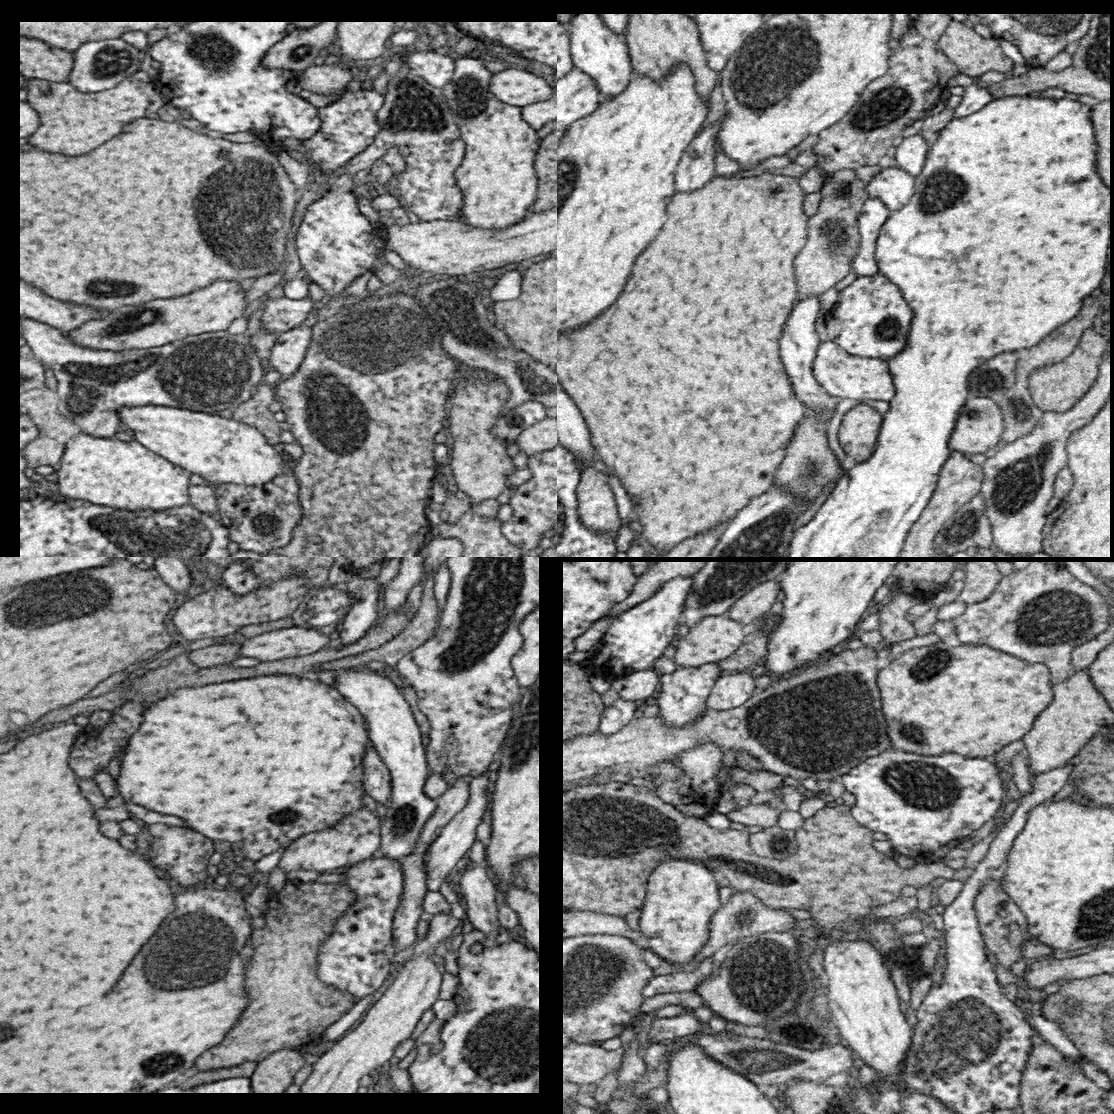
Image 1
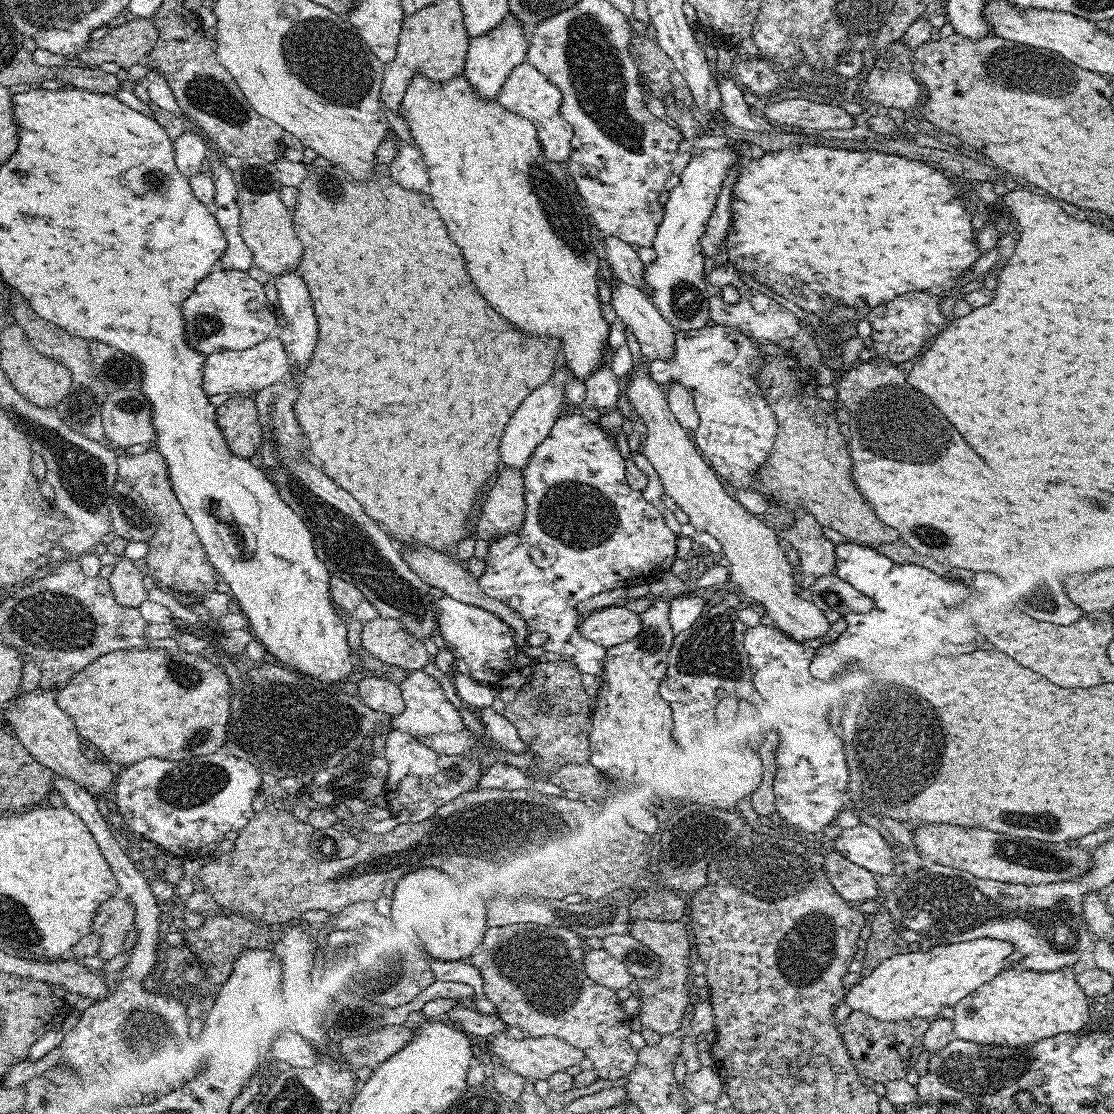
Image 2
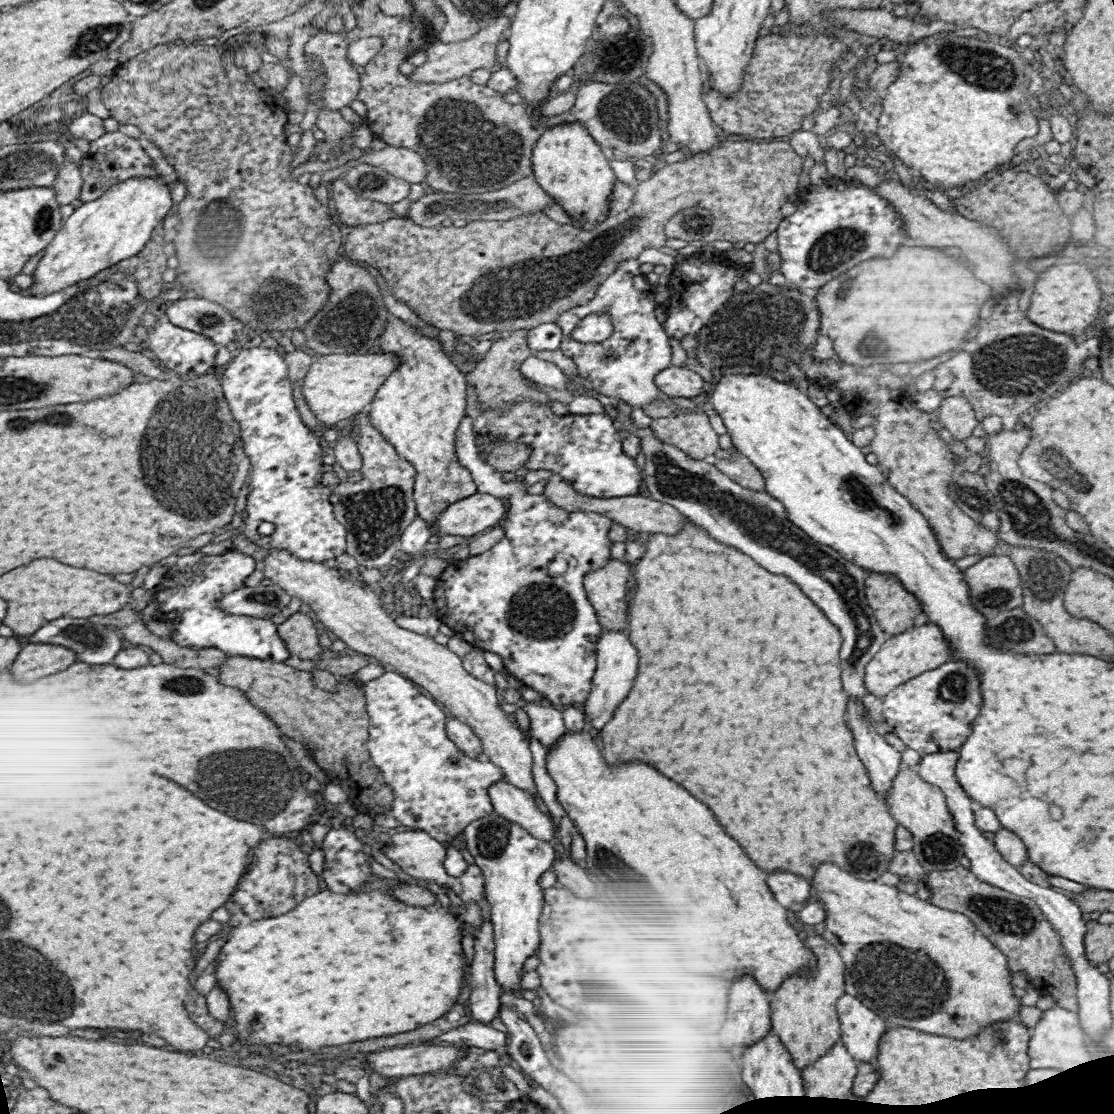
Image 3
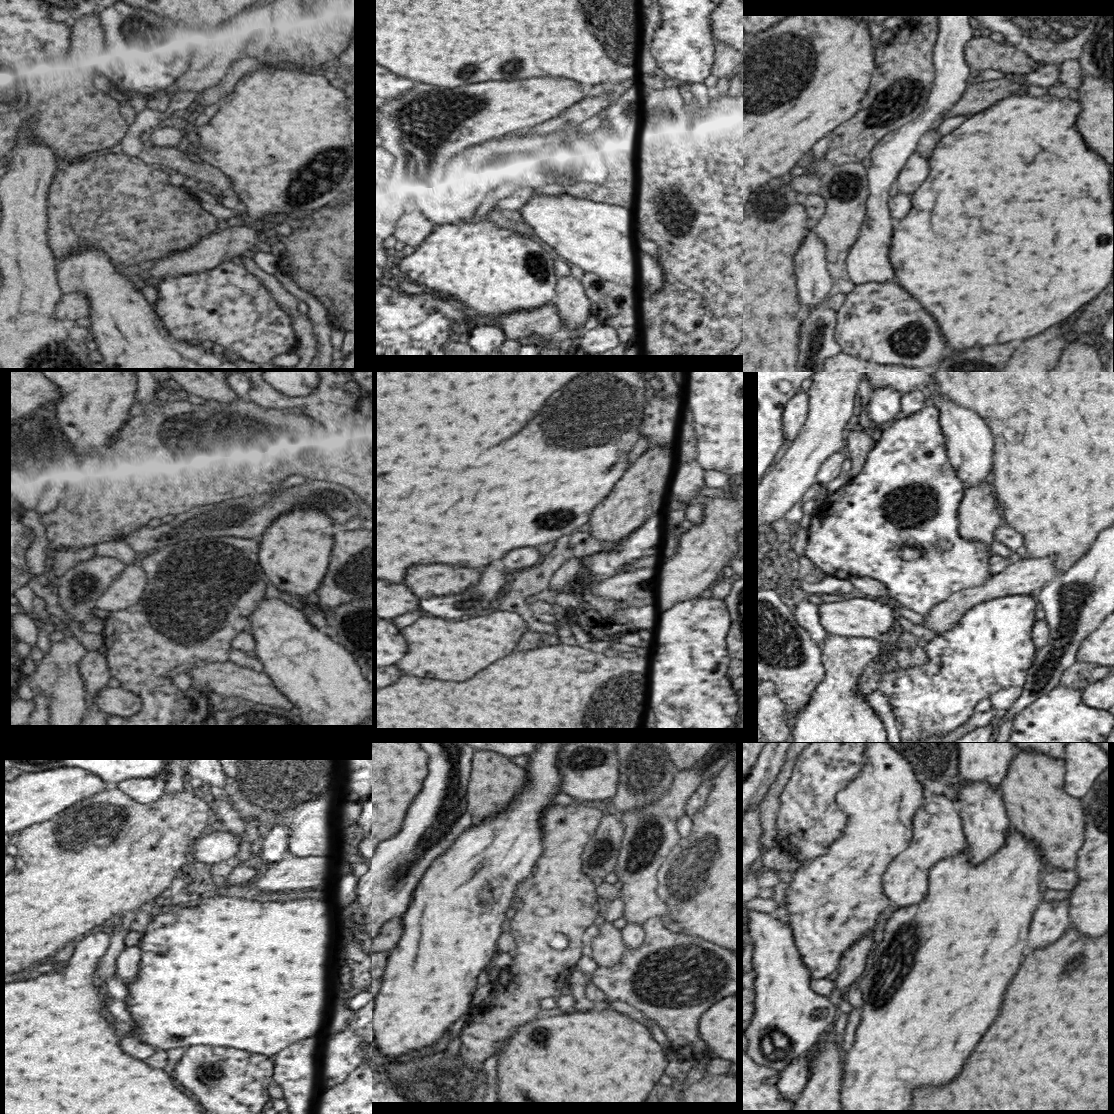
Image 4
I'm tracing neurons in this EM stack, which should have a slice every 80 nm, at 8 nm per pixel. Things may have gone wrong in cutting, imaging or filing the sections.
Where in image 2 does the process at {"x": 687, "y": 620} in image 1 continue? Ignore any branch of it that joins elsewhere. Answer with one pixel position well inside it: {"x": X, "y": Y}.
{"x": 350, "y": 545}

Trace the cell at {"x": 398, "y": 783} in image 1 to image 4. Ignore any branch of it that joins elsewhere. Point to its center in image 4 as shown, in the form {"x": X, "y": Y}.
{"x": 790, "y": 1018}

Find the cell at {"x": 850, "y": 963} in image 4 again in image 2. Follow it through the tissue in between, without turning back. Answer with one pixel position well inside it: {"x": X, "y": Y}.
{"x": 623, "y": 259}

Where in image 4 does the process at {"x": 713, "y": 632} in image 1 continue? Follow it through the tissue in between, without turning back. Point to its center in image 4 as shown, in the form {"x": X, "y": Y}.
{"x": 1110, "y": 643}

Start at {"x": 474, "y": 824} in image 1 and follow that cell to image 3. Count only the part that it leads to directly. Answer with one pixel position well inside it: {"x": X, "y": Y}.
{"x": 516, "y": 805}

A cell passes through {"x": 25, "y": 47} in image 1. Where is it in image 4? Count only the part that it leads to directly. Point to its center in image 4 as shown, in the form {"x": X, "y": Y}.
{"x": 444, "y": 581}

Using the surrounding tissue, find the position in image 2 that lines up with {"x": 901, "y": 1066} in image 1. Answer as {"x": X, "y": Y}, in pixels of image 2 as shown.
{"x": 224, "y": 1049}

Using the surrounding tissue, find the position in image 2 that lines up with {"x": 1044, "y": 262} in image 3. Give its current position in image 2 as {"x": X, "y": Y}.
{"x": 0, "y": 715}

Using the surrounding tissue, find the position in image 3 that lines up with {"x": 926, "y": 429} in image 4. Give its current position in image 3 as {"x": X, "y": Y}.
{"x": 576, "y": 681}

